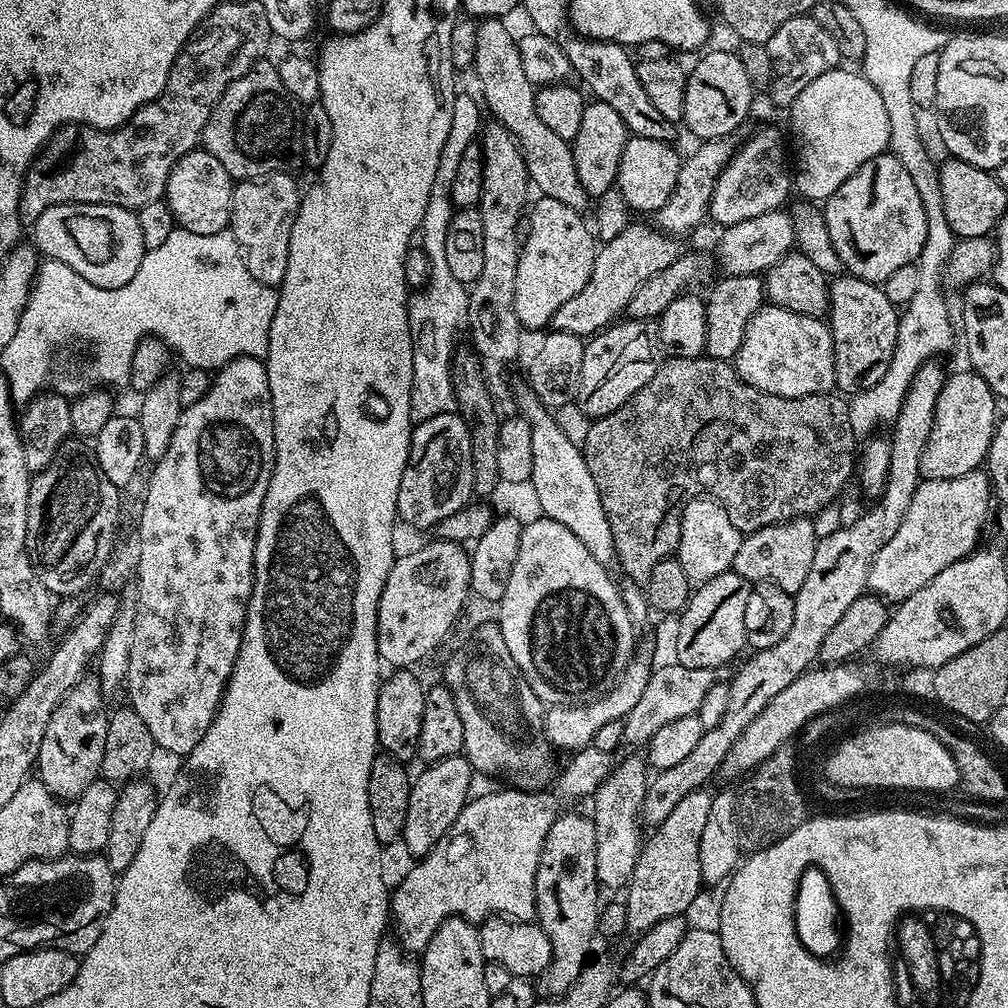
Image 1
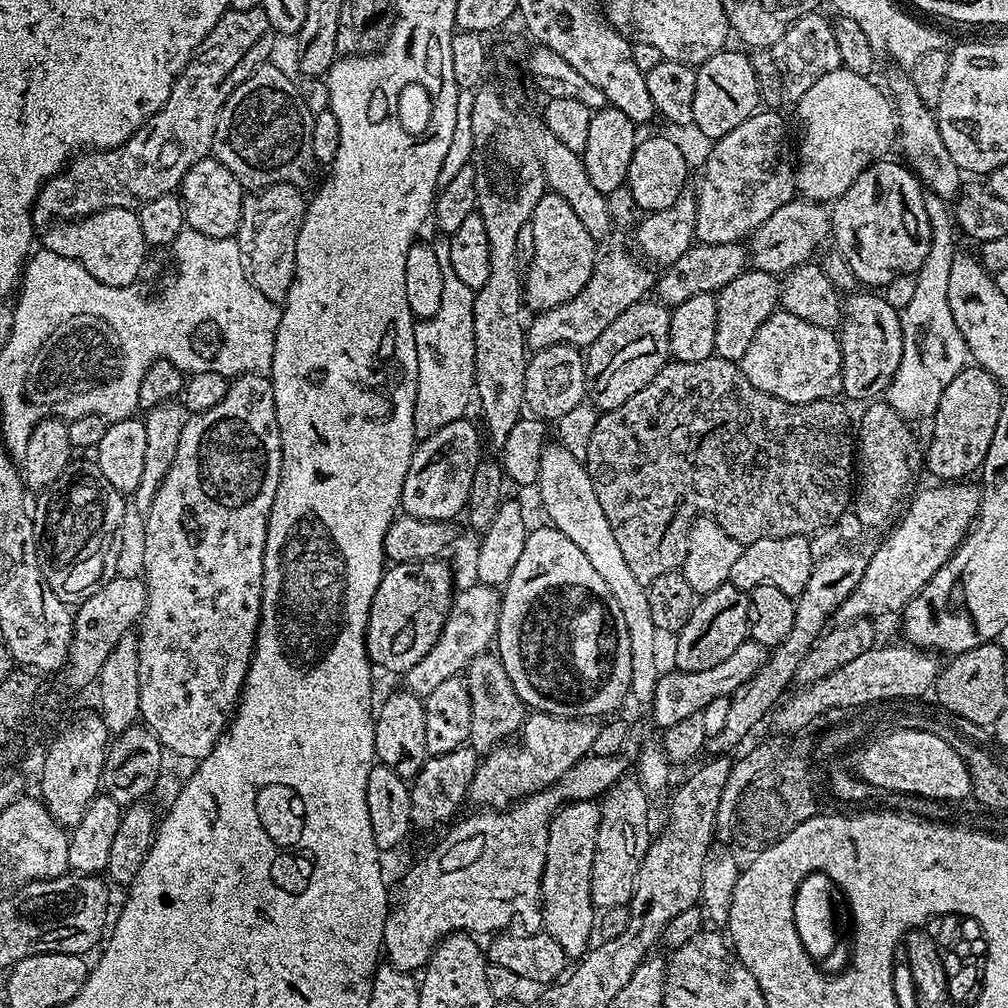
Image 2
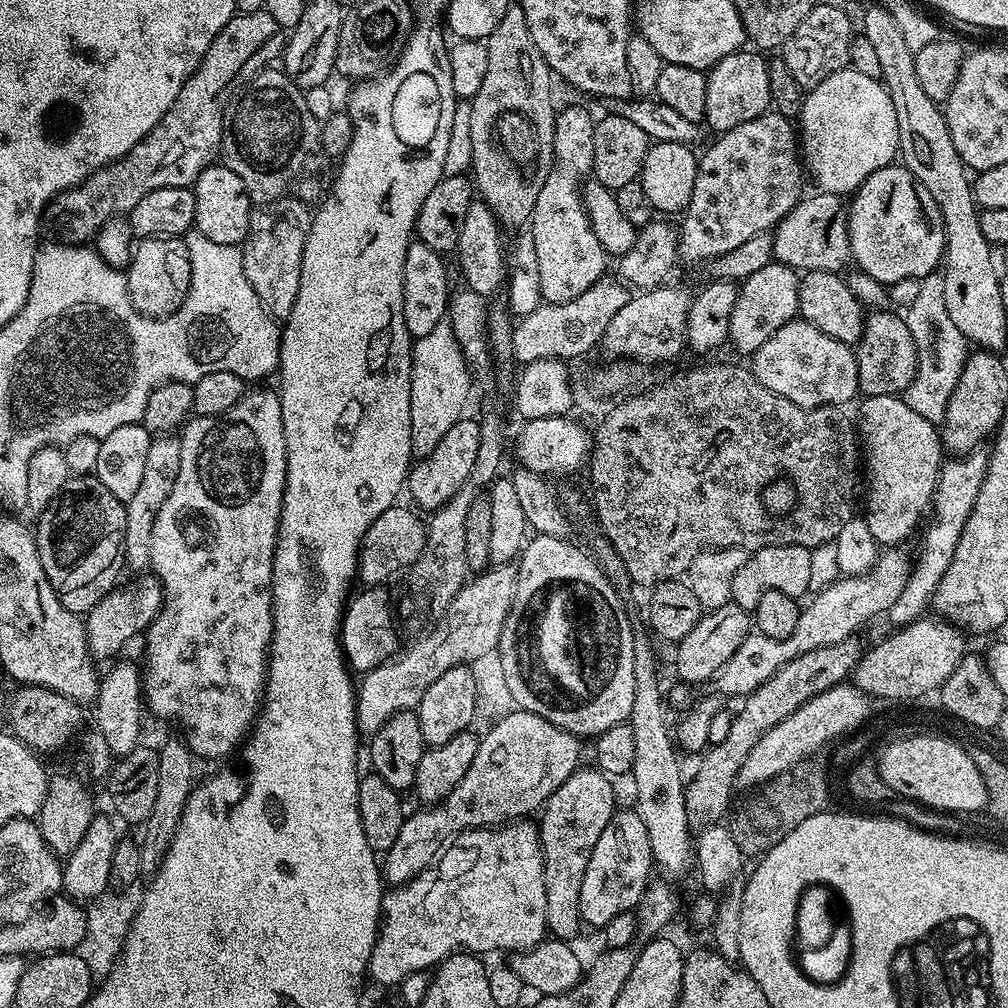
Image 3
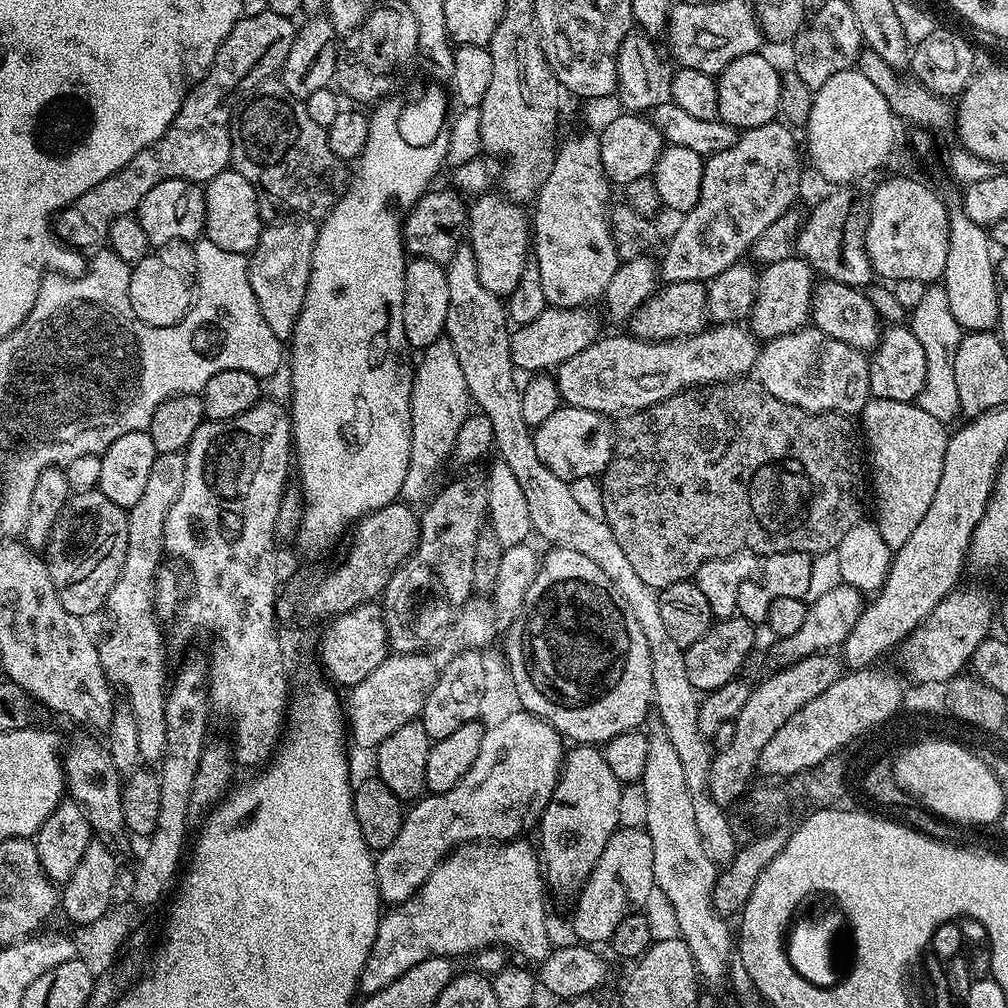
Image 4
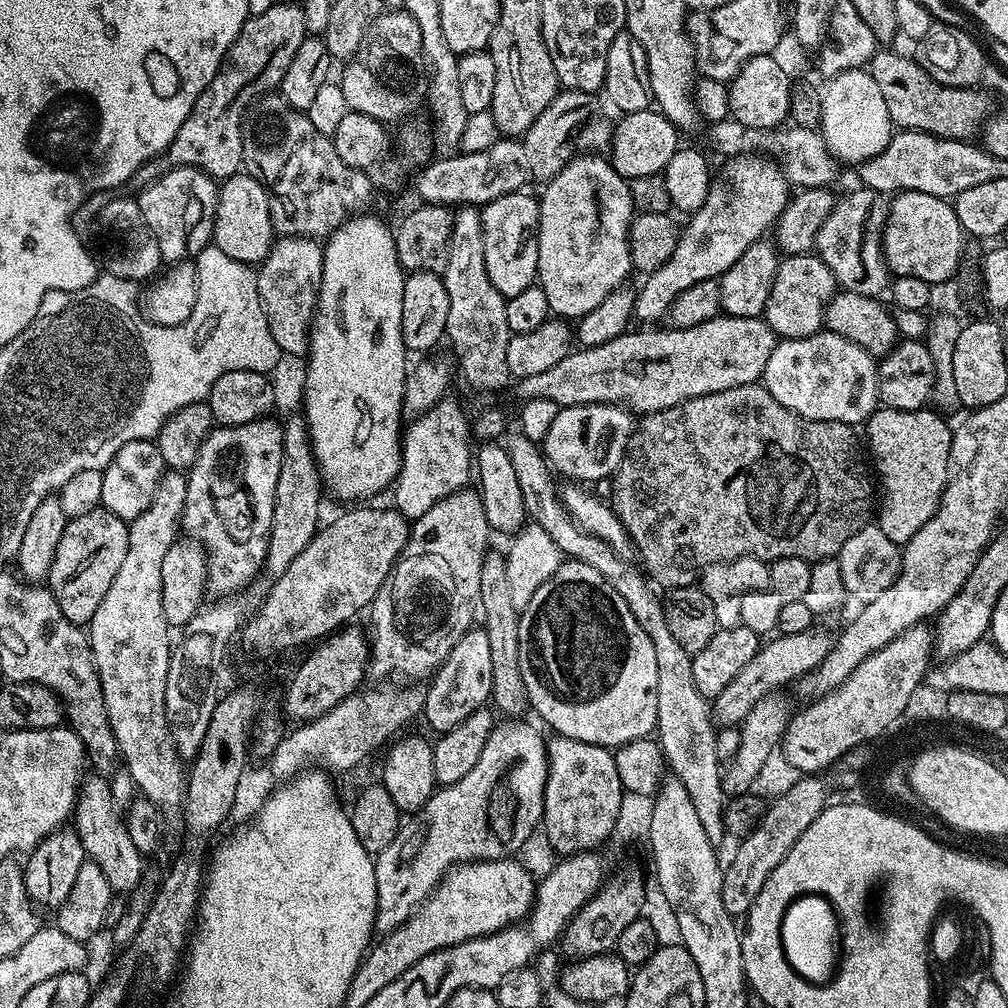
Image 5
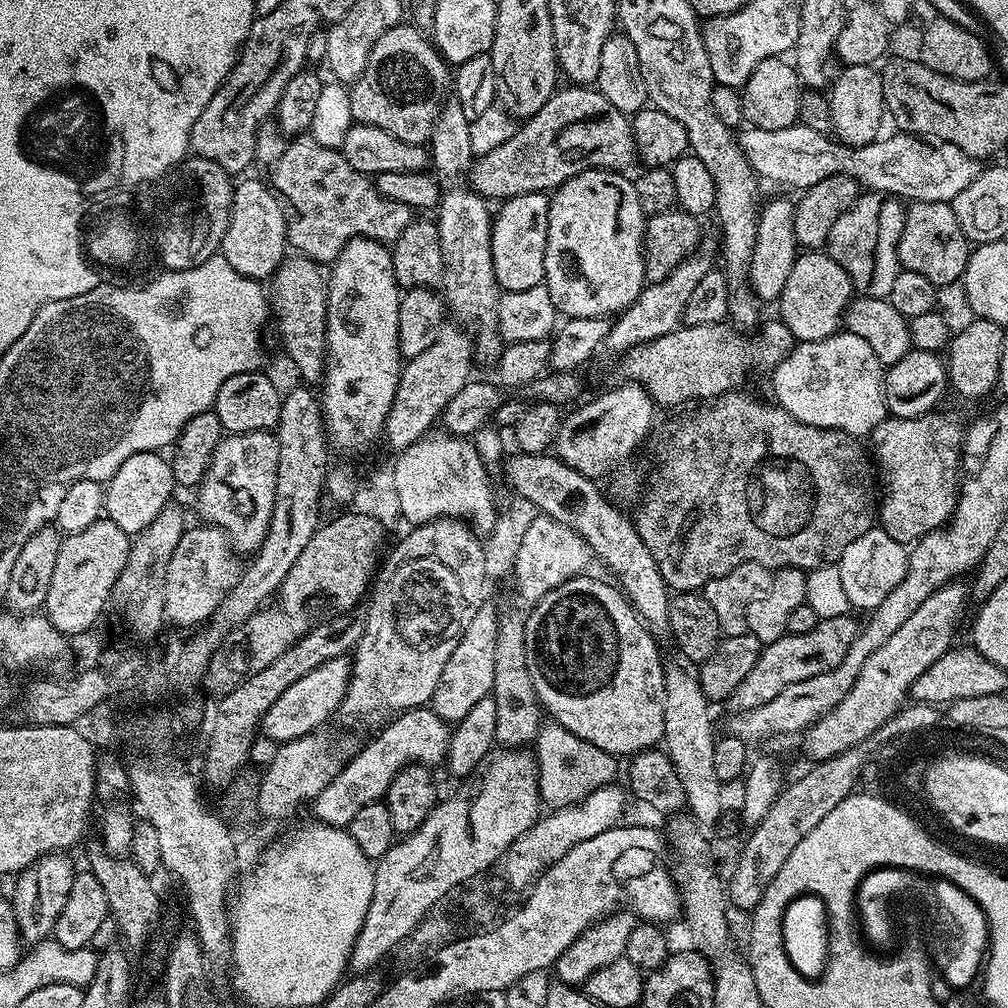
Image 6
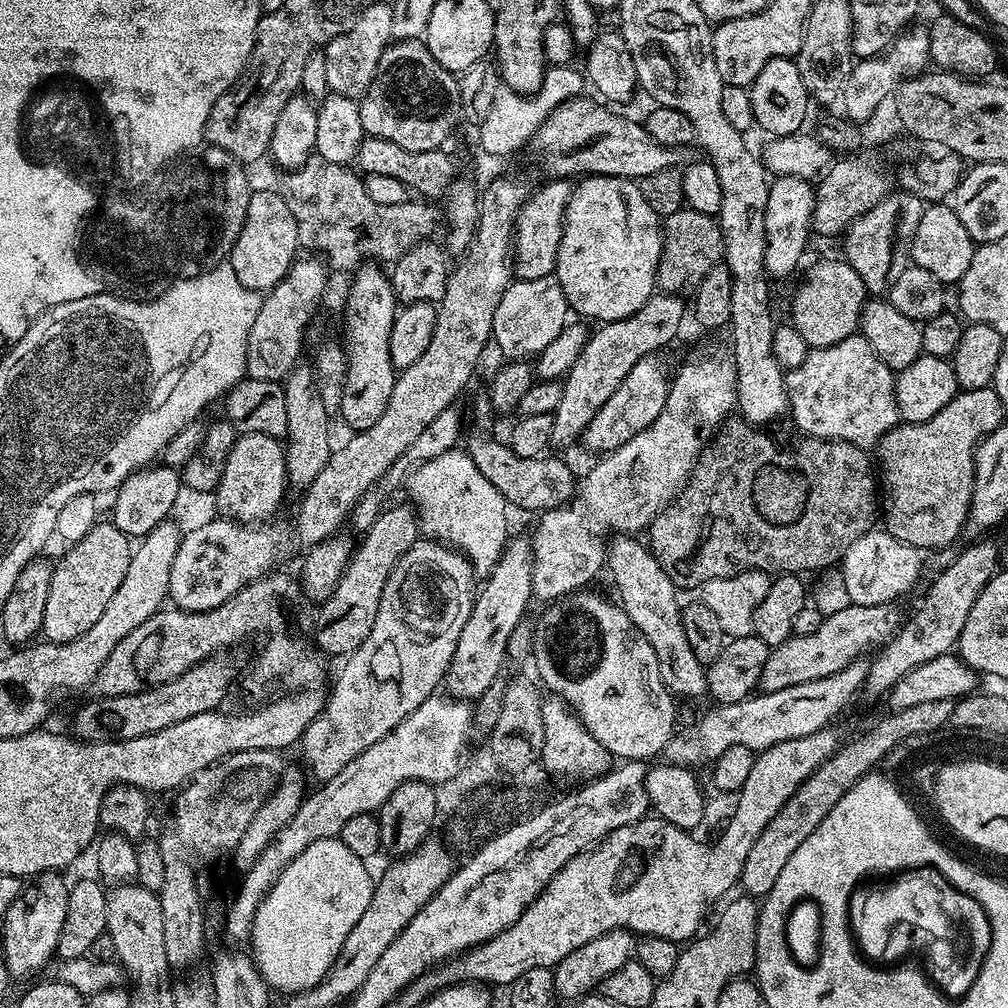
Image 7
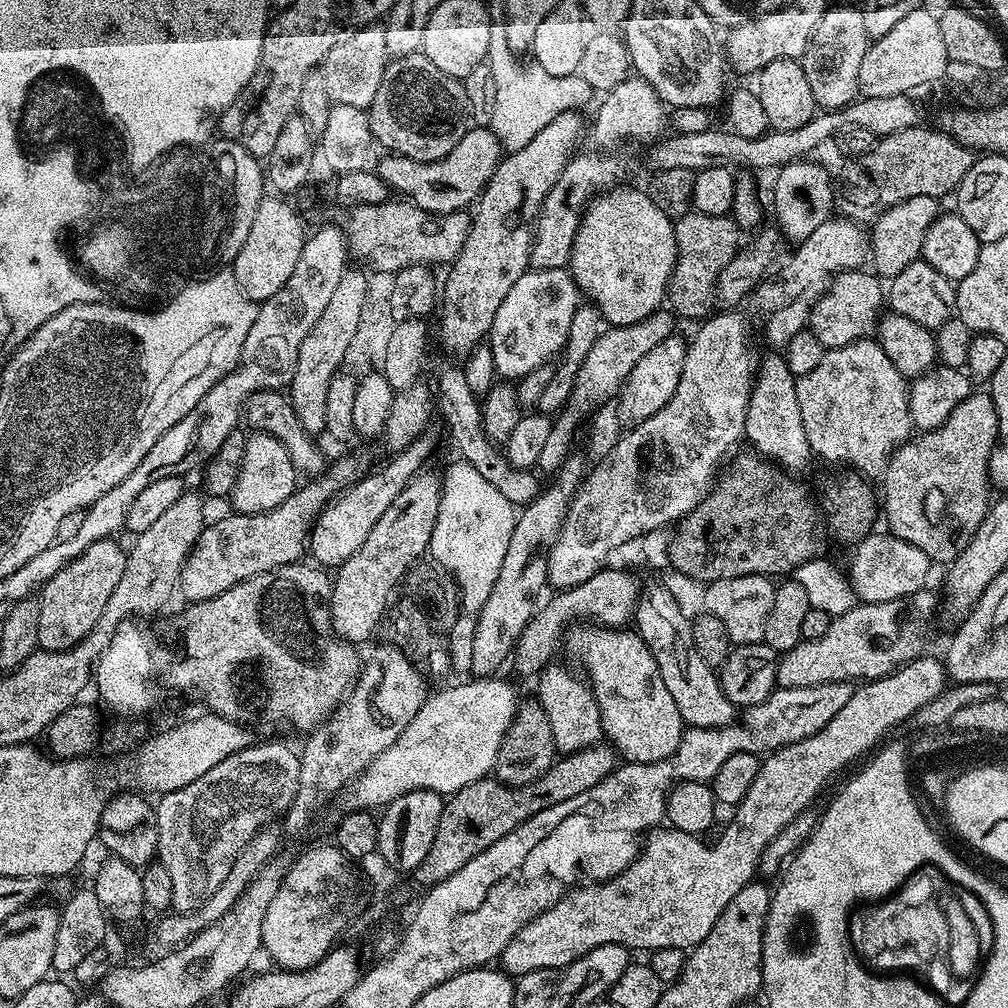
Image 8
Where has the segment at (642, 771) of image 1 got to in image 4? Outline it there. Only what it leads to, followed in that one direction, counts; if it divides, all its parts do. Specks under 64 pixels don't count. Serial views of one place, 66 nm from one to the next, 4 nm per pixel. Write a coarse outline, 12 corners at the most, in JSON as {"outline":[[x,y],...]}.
{"outline":[[643,827],[617,828],[575,897],[572,932],[611,941],[656,888]]}

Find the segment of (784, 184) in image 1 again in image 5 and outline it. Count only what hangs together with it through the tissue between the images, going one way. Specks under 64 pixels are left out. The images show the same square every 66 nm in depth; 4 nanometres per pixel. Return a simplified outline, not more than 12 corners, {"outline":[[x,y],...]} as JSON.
{"outline":[[731,157],[638,288],[655,325],[773,227],[791,185],[775,161]]}

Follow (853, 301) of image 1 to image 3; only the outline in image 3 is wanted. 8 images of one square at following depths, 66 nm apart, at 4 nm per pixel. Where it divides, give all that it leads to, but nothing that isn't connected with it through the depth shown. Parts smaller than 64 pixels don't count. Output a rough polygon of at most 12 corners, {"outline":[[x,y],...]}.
{"outline":[[867,313],[855,345],[860,392],[902,394],[916,373],[908,321]]}

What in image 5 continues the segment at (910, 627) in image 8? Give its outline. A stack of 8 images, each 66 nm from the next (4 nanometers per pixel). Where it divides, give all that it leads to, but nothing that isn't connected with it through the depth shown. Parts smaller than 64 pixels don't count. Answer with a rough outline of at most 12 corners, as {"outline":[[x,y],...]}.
{"outline":[[777,635],[710,702],[717,729],[830,654],[831,635]]}

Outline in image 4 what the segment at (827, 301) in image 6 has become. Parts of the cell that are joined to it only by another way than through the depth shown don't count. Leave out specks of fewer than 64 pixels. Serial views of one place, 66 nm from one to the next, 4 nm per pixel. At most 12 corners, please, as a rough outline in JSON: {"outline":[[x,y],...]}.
{"outline":[[795,255],[759,273],[747,327],[767,342],[810,320],[814,273]]}

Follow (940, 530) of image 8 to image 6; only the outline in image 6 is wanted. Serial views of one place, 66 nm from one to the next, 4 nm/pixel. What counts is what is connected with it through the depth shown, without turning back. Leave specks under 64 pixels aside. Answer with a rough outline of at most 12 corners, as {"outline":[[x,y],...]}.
{"outline":[[933,410],[870,437],[878,524],[905,546],[956,509],[964,432]]}

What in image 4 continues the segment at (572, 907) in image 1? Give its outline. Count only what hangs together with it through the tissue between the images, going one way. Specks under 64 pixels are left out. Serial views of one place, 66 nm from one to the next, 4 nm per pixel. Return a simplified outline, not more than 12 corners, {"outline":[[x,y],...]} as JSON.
{"outline":[[599,747],[567,749],[538,825],[551,891],[571,897],[621,827]]}

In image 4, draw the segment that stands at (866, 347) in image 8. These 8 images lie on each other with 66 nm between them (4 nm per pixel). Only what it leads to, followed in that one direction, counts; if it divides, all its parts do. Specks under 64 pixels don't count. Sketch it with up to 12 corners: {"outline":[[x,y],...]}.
{"outline":[[815,326],[767,341],[754,376],[774,398],[852,418],[868,356]]}

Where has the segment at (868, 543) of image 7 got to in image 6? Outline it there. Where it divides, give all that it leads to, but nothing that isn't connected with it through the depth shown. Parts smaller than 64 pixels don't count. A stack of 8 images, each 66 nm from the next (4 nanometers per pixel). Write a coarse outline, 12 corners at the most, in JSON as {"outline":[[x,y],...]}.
{"outline":[[876,526],[846,546],[842,585],[871,610],[901,584],[907,547]]}

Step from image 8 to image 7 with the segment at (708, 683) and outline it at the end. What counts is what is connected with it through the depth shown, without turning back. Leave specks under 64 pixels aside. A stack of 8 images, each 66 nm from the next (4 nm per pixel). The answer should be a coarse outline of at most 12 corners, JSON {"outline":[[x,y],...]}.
{"outline":[[620,534],[606,568],[625,614],[654,646],[662,682],[708,690],[682,630],[676,583],[647,543]]}

